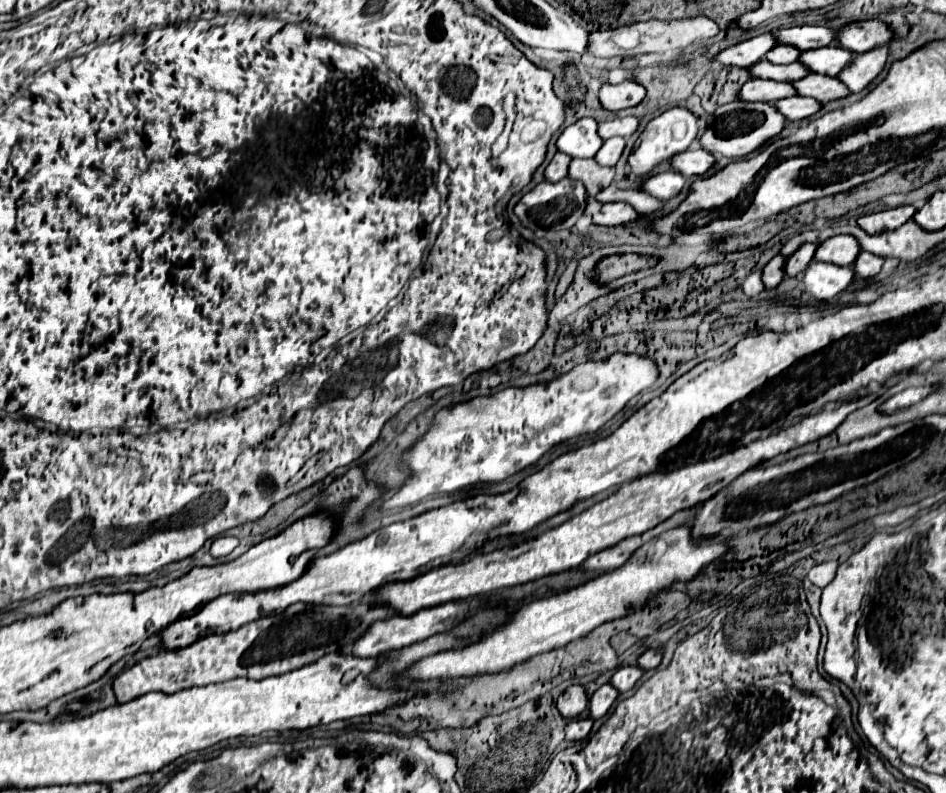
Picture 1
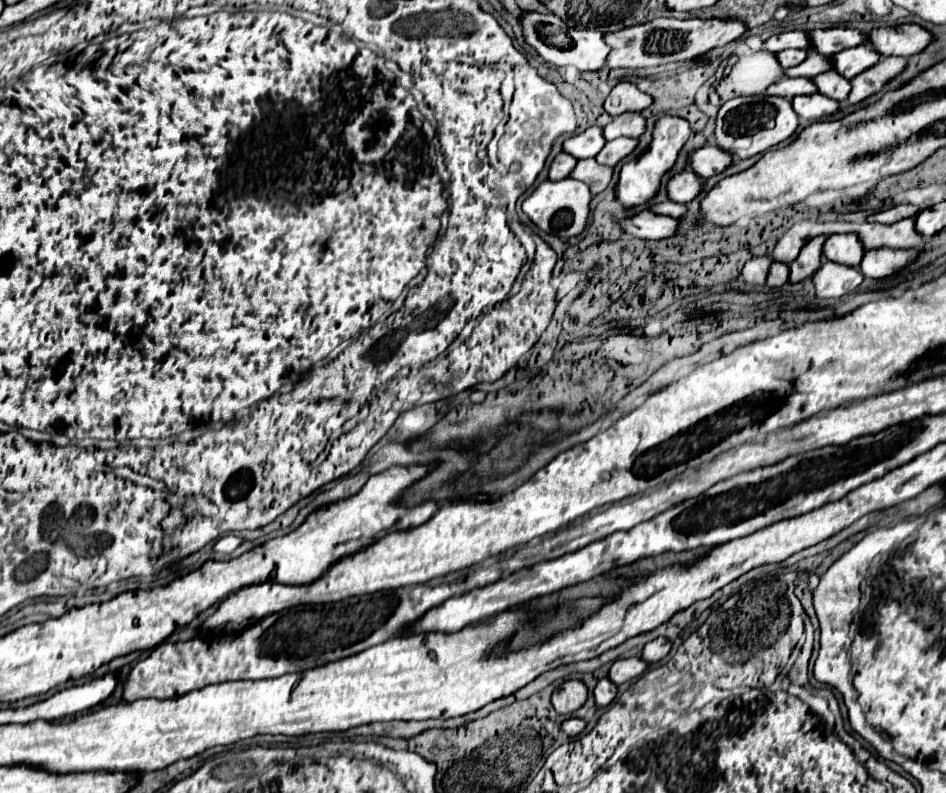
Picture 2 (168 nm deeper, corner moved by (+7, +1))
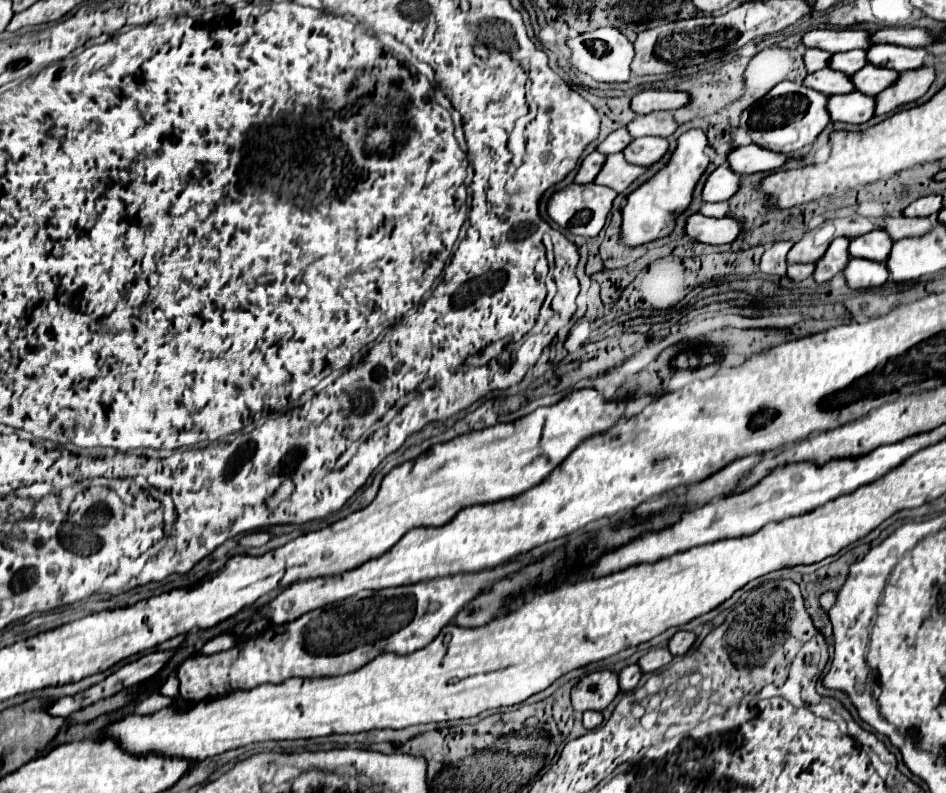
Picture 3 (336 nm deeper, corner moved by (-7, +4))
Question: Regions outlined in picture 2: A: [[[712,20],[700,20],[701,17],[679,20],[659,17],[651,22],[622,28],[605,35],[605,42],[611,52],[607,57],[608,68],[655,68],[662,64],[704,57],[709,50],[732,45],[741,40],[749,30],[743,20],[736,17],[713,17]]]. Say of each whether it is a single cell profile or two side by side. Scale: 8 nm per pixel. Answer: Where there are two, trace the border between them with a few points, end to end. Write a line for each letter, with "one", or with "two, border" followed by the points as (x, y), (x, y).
A: one

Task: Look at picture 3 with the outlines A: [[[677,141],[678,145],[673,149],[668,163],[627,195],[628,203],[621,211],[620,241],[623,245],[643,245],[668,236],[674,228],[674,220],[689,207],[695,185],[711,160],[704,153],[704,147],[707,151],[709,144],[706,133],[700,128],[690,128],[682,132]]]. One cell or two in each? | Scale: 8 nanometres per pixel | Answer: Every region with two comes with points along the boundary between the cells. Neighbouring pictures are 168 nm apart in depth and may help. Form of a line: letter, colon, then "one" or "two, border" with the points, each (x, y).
A: one

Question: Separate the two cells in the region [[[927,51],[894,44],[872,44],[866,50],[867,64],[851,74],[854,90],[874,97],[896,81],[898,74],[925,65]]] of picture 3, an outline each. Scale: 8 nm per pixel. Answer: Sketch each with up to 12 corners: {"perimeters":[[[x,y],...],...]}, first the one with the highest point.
{"perimeters":[[[872,44],[867,64],[898,74],[925,65],[927,51]],[[870,64],[850,76],[854,90],[872,98],[892,85],[895,70]]]}

